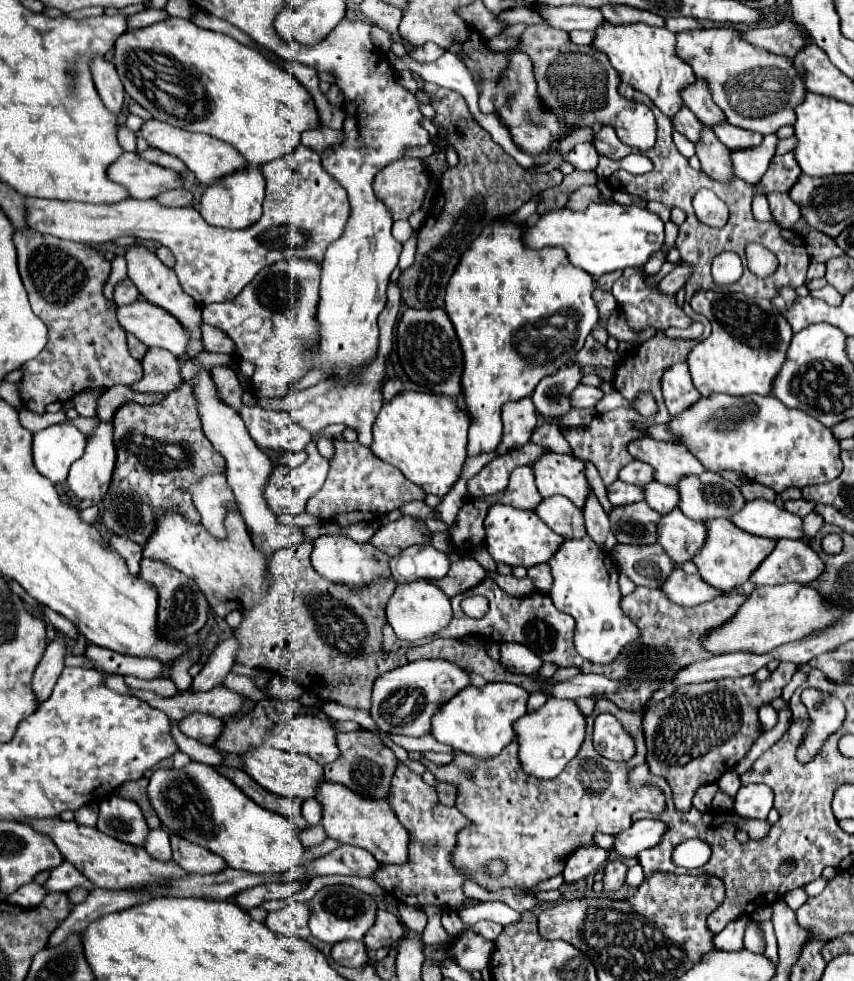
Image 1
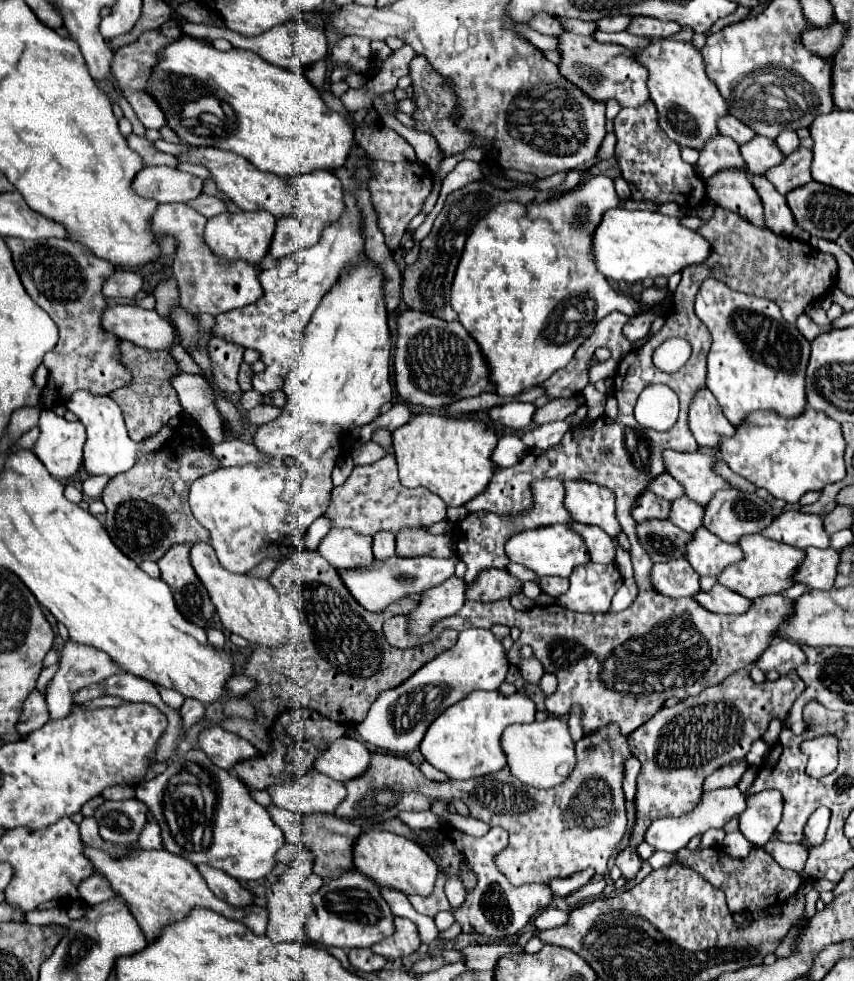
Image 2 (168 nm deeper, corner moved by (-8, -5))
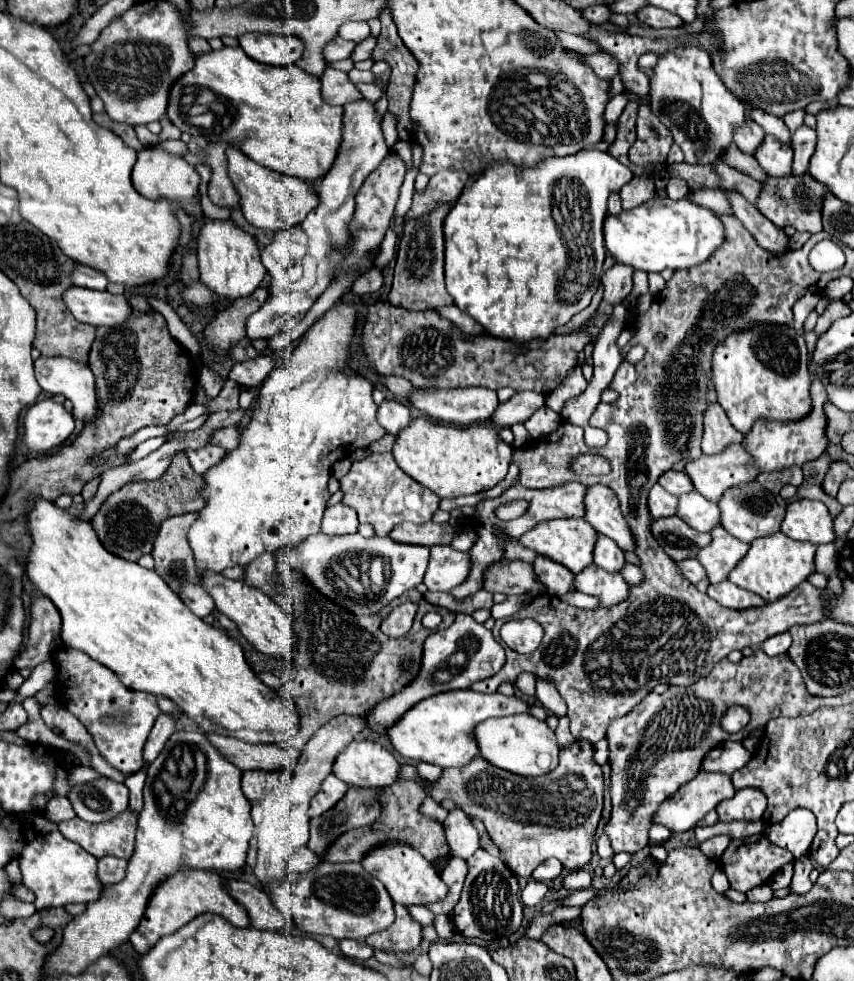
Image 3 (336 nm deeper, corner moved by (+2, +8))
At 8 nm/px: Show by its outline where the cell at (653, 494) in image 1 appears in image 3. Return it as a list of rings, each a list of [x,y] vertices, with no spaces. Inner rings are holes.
[[[689,492],[679,498],[677,516],[699,532],[711,532],[721,524],[719,506],[703,498],[699,492]]]

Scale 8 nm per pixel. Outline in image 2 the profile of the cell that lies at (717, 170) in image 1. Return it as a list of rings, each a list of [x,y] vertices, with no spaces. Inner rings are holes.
[[[737,167],[723,169],[719,175],[711,175],[707,181],[707,197],[711,197],[717,205],[743,215],[747,221],[763,227],[763,203],[753,183],[749,181],[749,173]]]

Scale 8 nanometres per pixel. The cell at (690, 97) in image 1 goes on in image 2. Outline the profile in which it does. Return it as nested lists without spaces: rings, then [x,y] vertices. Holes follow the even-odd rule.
[[[725,115],[725,117],[719,117],[719,133],[735,139],[739,145],[741,143],[747,143],[747,139],[753,139],[755,133],[743,125],[739,119],[731,117],[731,115]]]

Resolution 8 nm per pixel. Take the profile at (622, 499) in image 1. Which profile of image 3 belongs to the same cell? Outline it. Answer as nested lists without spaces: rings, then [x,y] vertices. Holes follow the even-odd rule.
[[[659,484],[649,494],[649,510],[653,518],[669,518],[677,514],[677,498],[663,490]]]

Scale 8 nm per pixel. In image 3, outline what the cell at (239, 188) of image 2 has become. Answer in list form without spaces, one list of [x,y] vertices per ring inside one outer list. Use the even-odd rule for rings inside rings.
[[[227,148],[227,160],[229,160],[229,176],[235,184],[239,196],[241,196],[241,210],[245,220],[261,230],[267,232],[279,232],[279,230],[293,230],[309,210],[313,210],[319,204],[319,194],[309,188],[307,182],[301,182],[299,178],[289,178],[285,174],[277,174],[275,170],[269,170],[265,166],[259,166],[251,158],[245,158],[237,148]]]

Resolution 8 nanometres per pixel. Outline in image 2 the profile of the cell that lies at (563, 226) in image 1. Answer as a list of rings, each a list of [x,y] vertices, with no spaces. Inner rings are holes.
[[[623,207],[607,209],[591,237],[589,255],[597,271],[609,281],[637,283],[659,275],[673,275],[685,265],[699,263],[709,255],[709,243],[695,231],[681,227],[677,217],[651,211],[627,211]]]

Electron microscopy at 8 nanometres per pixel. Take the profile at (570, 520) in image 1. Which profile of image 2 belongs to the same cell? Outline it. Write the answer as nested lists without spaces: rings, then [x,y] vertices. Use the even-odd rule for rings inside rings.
[[[569,521],[567,527],[583,539],[583,543],[587,545],[587,551],[591,555],[591,561],[595,561],[595,563],[613,563],[615,549],[613,549],[611,537],[603,529],[599,529],[595,525],[577,523],[577,521]]]

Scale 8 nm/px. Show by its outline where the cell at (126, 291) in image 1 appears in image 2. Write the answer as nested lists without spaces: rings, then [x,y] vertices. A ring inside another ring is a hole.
[[[117,269],[103,285],[103,295],[107,299],[135,299],[135,295],[141,291],[143,279],[135,271],[123,271]]]

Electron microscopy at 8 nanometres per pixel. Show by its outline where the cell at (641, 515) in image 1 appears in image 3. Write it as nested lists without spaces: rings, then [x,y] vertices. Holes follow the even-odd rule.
[[[679,516],[653,520],[653,536],[673,560],[695,558],[697,552],[711,542],[709,534],[697,532]]]

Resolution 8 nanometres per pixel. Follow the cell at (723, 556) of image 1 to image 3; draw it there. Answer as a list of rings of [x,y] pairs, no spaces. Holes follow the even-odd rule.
[[[783,532],[771,534],[769,538],[757,538],[757,542],[751,542],[749,554],[737,564],[737,570],[729,574],[729,580],[739,588],[759,594],[767,602],[777,602],[815,572],[815,550],[815,546],[791,540]]]

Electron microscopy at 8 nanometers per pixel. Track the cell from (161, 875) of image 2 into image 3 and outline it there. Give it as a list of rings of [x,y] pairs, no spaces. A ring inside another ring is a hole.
[[[181,870],[175,876],[171,876],[169,880],[165,880],[153,894],[145,918],[141,920],[141,924],[137,926],[137,930],[131,934],[131,944],[137,950],[137,954],[147,954],[159,938],[177,932],[179,928],[183,928],[187,922],[191,922],[195,916],[199,914],[219,914],[223,916],[227,922],[231,922],[237,928],[249,928],[249,916],[245,918],[245,908],[233,900],[225,888],[225,880],[217,874],[217,872],[205,872],[205,870]]]

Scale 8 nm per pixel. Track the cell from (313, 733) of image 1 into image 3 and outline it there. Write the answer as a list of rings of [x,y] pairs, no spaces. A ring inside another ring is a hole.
[[[353,740],[333,764],[333,774],[359,788],[387,788],[401,772],[401,764],[379,742]]]

